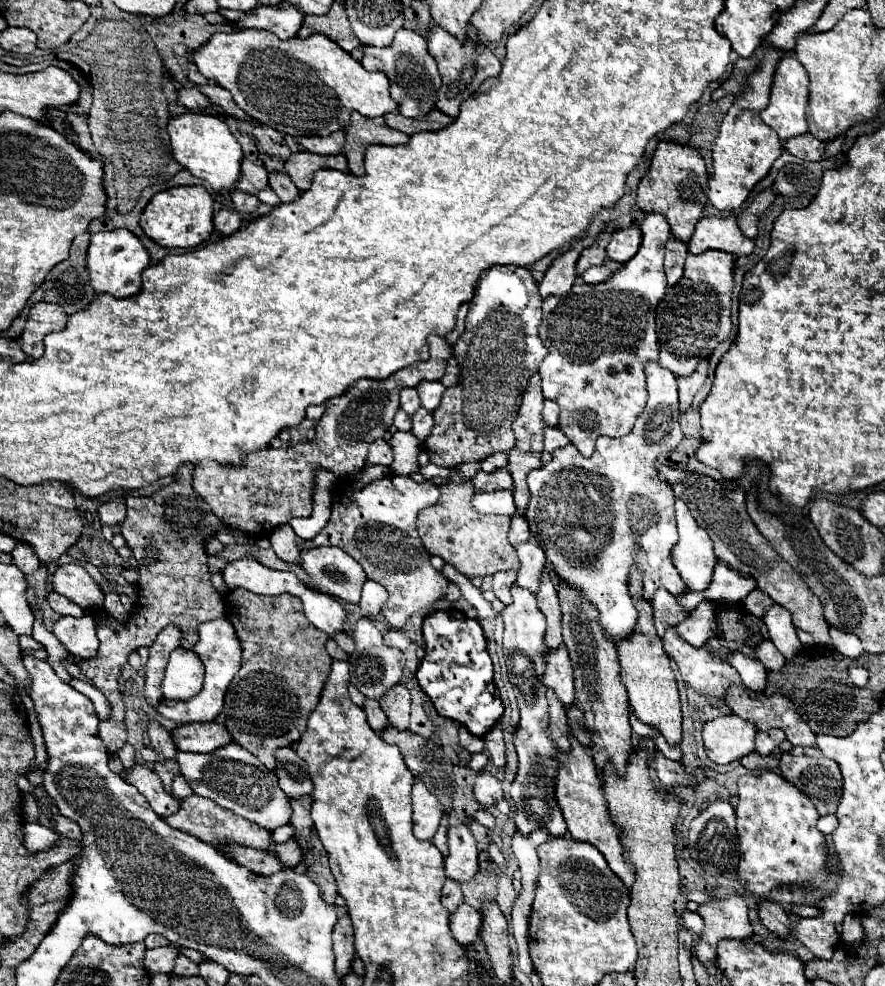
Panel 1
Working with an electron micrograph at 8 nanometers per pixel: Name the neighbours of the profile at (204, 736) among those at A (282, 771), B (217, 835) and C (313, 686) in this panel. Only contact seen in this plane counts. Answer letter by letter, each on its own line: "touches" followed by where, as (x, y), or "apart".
A: apart
B: apart
C: touches (227, 731)

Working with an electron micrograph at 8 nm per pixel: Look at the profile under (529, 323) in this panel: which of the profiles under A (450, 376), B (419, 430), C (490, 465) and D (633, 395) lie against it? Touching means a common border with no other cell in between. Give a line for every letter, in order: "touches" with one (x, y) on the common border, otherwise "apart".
A: touches (457, 374)
B: touches (430, 429)
C: touches (493, 454)
D: touches (540, 337)

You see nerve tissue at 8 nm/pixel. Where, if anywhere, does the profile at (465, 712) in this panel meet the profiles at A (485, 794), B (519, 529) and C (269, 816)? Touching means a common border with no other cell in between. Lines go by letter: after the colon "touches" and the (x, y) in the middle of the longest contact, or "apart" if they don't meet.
A: apart
B: apart
C: apart

